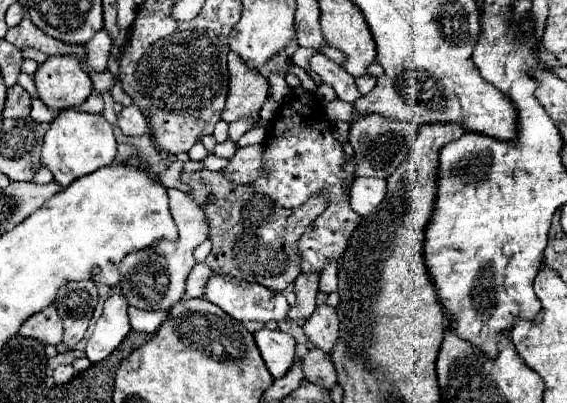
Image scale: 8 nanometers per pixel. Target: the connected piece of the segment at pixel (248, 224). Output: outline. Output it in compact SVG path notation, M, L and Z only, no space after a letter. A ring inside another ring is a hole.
M182 171L180 181L190 187L188 195L204 209L204 215L208 215L208 239L212 241L212 251L206 257L206 265L212 271L252 281L272 291L282 291L300 275L296 241L324 211L324 195L310 197L296 209L282 209L268 197L252 193L244 185L234 185L220 171Z

